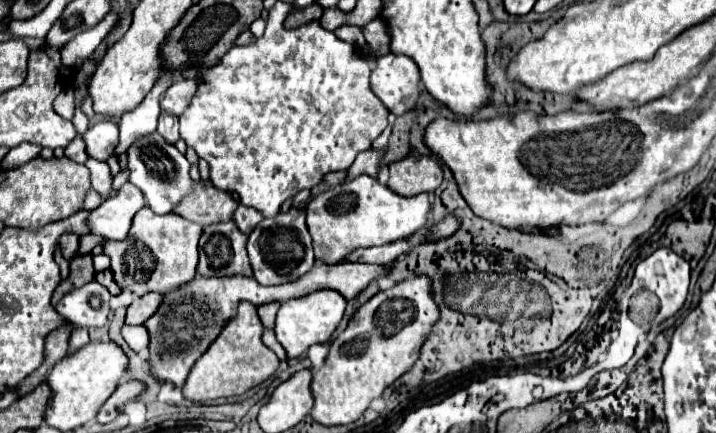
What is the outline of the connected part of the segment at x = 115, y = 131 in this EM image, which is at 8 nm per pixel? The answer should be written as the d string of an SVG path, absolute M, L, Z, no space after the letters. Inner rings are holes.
M101 121L93 127L89 127L87 133L83 135L87 155L93 159L99 159L99 161L107 161L113 155L117 137L119 137L119 127L115 121Z

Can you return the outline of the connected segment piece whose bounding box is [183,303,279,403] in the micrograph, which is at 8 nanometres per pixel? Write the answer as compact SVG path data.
M241 303L237 307L237 317L225 325L221 335L211 343L211 347L193 365L183 385L185 399L193 403L203 403L207 399L237 397L249 391L251 387L267 381L277 371L279 359L269 347L263 345L261 333L263 333L263 325L257 317L257 309L251 303Z

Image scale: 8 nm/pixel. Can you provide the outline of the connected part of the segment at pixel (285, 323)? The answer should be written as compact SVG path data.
M331 289L315 291L311 295L285 301L277 311L275 335L277 335L277 341L283 345L283 349L287 351L287 359L299 357L301 353L305 353L315 343L329 341L331 333L337 329L337 325L343 317L345 305L347 303L345 303L343 295L339 295L337 291L331 291Z

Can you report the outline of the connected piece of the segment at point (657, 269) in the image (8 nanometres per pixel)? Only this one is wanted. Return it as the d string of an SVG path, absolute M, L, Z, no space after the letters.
M661 247L637 265L635 277L625 290L621 300L617 302L612 315L621 313L621 309L625 305L629 305L629 317L639 319L639 325L643 331L639 342L642 342L646 340L652 327L659 325L669 317L673 317L683 307L683 303L687 299L687 291L689 291L689 277L691 277L689 263L683 257L679 257L677 253L673 253L671 249Z

